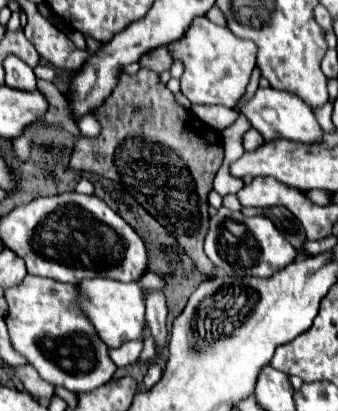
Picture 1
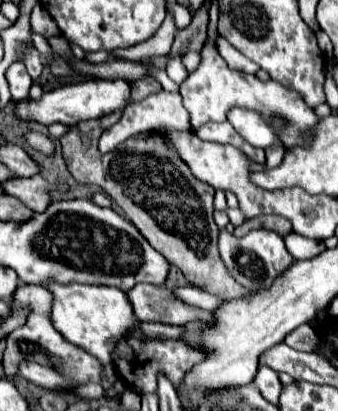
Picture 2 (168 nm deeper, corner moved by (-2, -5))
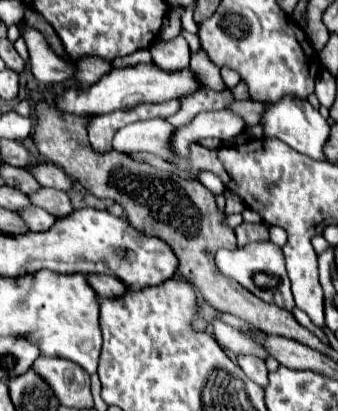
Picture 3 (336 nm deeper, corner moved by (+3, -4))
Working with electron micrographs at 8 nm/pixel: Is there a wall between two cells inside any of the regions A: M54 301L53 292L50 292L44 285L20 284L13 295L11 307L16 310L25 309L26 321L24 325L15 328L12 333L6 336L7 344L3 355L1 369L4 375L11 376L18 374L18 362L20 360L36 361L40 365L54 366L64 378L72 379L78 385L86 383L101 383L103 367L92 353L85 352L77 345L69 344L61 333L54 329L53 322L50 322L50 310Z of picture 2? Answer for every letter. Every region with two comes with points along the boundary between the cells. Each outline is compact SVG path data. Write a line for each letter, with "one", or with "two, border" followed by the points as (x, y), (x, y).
A: one

